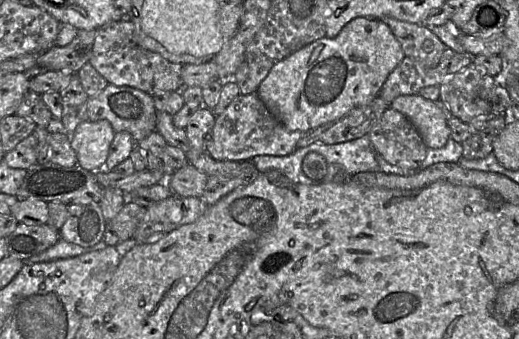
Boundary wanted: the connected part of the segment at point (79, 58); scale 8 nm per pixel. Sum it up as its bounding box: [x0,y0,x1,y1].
[24,30,96,78]

